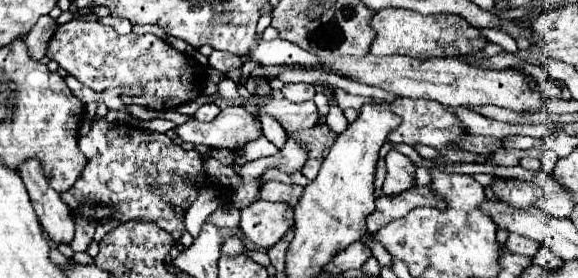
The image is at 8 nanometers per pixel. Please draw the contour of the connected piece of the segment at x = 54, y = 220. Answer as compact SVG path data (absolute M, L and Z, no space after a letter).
M28 160L18 168L26 190L30 194L30 202L38 216L38 224L56 244L70 244L74 238L74 216L70 208L62 202L60 194L48 188L46 178L42 176L42 166Z

